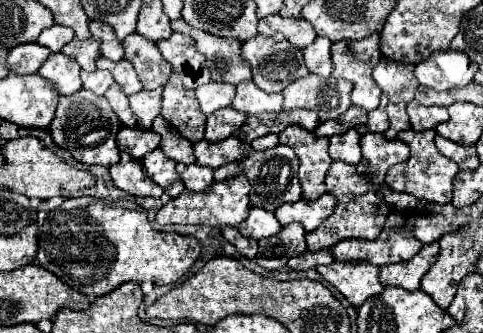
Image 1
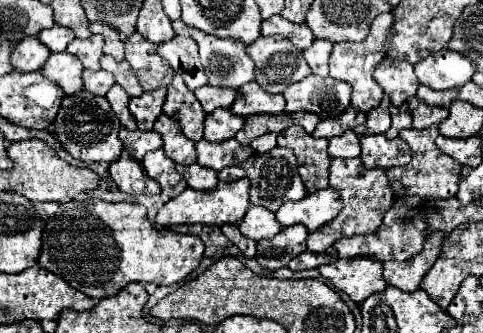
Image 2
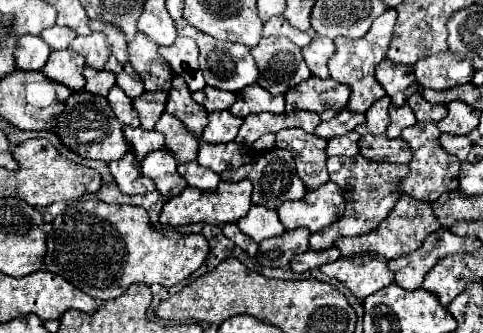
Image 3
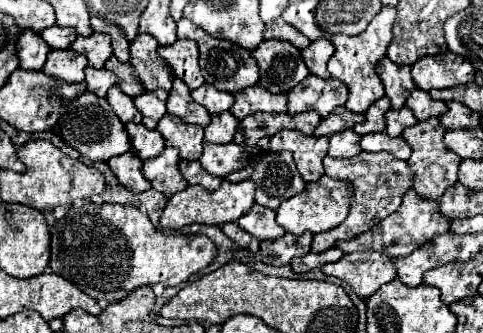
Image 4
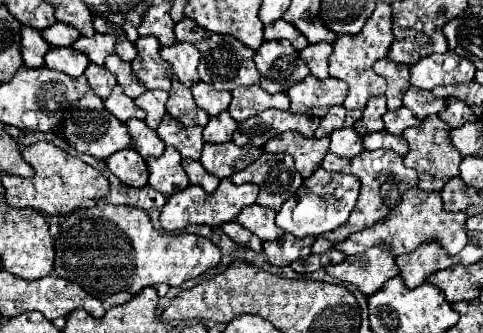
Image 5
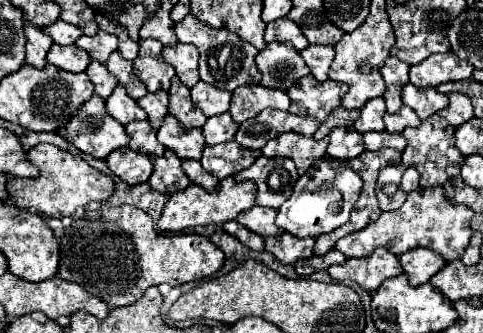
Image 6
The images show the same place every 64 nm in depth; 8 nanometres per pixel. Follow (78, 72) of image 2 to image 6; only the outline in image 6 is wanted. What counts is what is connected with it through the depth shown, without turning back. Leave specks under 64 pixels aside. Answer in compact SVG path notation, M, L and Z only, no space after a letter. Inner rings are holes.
M54 44L50 48L46 60L48 60L48 64L52 64L56 68L66 70L66 72L74 72L74 74L84 72L88 68L88 64L90 64L90 56L84 50L80 50L76 46L64 48L60 44Z

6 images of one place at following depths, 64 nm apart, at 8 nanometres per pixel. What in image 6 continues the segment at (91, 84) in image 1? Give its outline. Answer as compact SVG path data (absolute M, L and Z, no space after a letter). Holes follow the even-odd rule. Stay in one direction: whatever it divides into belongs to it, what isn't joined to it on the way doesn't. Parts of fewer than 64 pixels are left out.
M96 60L90 62L90 66L86 68L86 74L88 74L90 82L94 84L94 92L96 92L100 98L104 98L104 100L112 94L112 90L114 90L116 84L118 84L116 76L112 76L112 74L106 70L106 66L100 64L100 62L96 62Z

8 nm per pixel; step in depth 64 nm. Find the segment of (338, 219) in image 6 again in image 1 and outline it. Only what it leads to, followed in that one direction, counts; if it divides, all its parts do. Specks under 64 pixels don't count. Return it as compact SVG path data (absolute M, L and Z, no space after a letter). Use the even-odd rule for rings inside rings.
M324 194L320 196L320 200L314 200L308 204L304 204L304 200L284 204L274 214L282 226L298 222L304 226L306 232L312 232L334 212L334 208L336 208L336 198Z

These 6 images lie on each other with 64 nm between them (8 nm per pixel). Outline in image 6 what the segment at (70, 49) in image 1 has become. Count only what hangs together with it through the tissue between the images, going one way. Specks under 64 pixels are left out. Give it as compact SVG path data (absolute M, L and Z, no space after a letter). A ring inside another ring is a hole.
M98 32L96 36L80 36L76 40L76 46L86 50L90 54L90 58L98 60L98 62L106 62L108 56L118 48L118 38L106 32Z

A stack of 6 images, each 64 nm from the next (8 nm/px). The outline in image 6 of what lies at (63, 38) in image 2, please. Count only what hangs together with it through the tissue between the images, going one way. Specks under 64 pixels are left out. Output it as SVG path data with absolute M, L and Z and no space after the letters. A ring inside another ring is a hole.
M56 20L48 28L44 28L44 34L48 34L54 40L54 44L64 44L64 46L74 44L82 36L82 32L74 24L68 24L64 20Z

